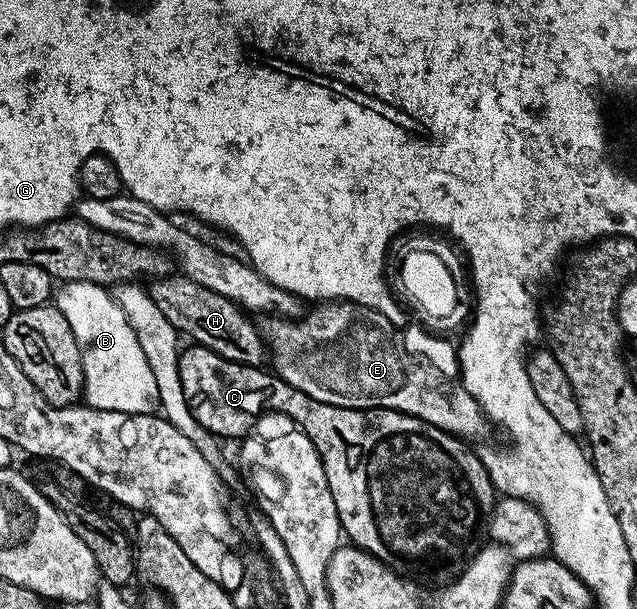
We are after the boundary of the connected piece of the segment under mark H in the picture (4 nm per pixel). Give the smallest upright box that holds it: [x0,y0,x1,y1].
[147,275,267,367]

